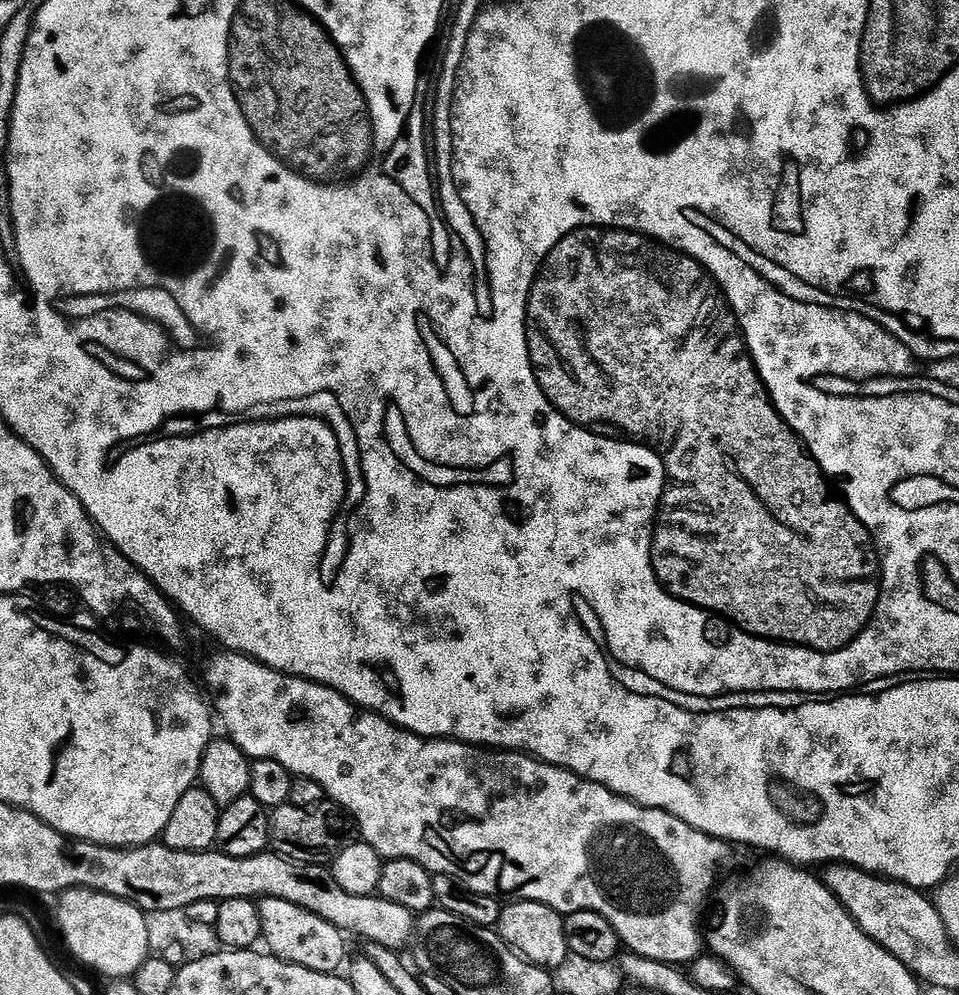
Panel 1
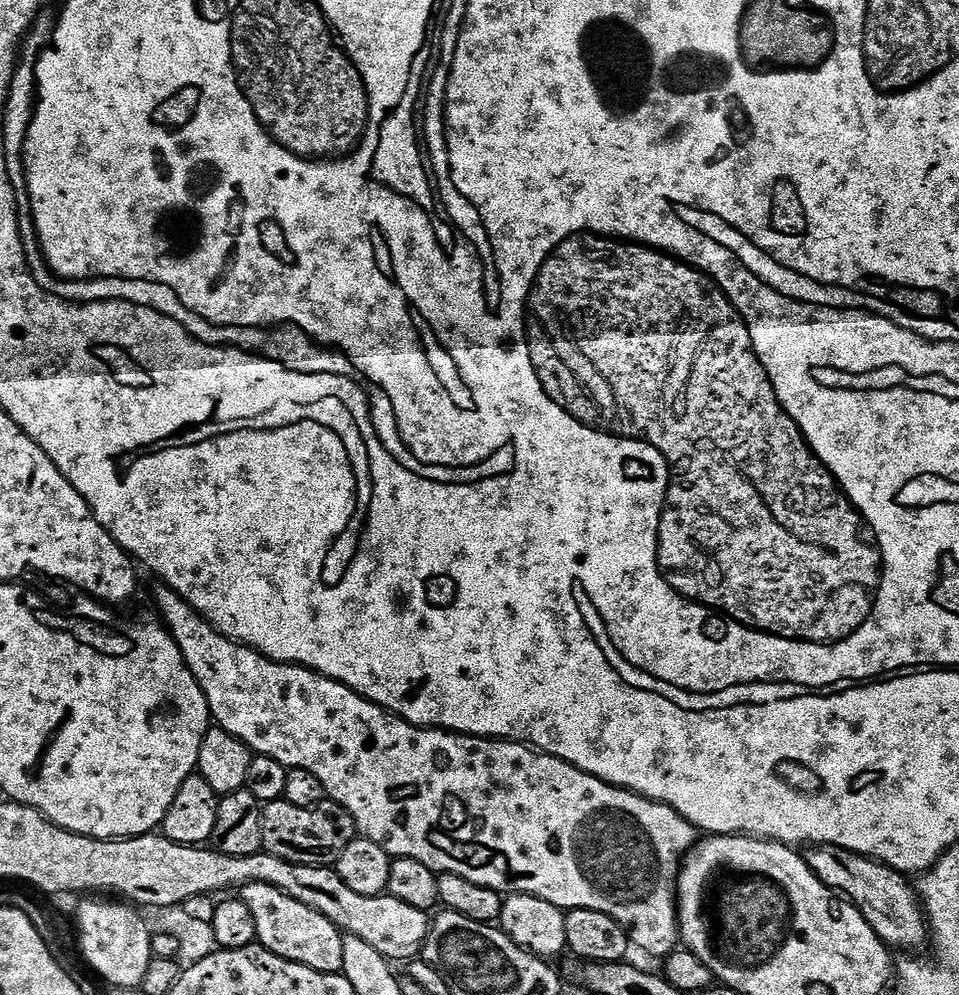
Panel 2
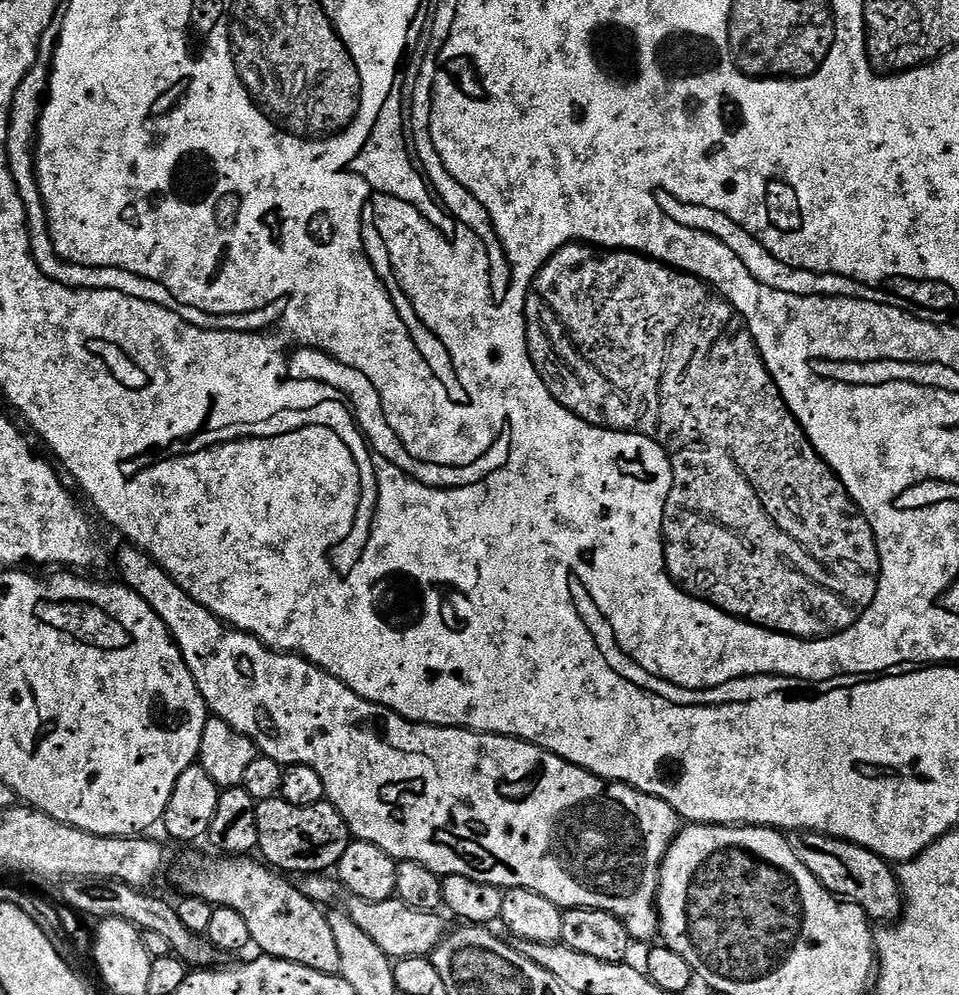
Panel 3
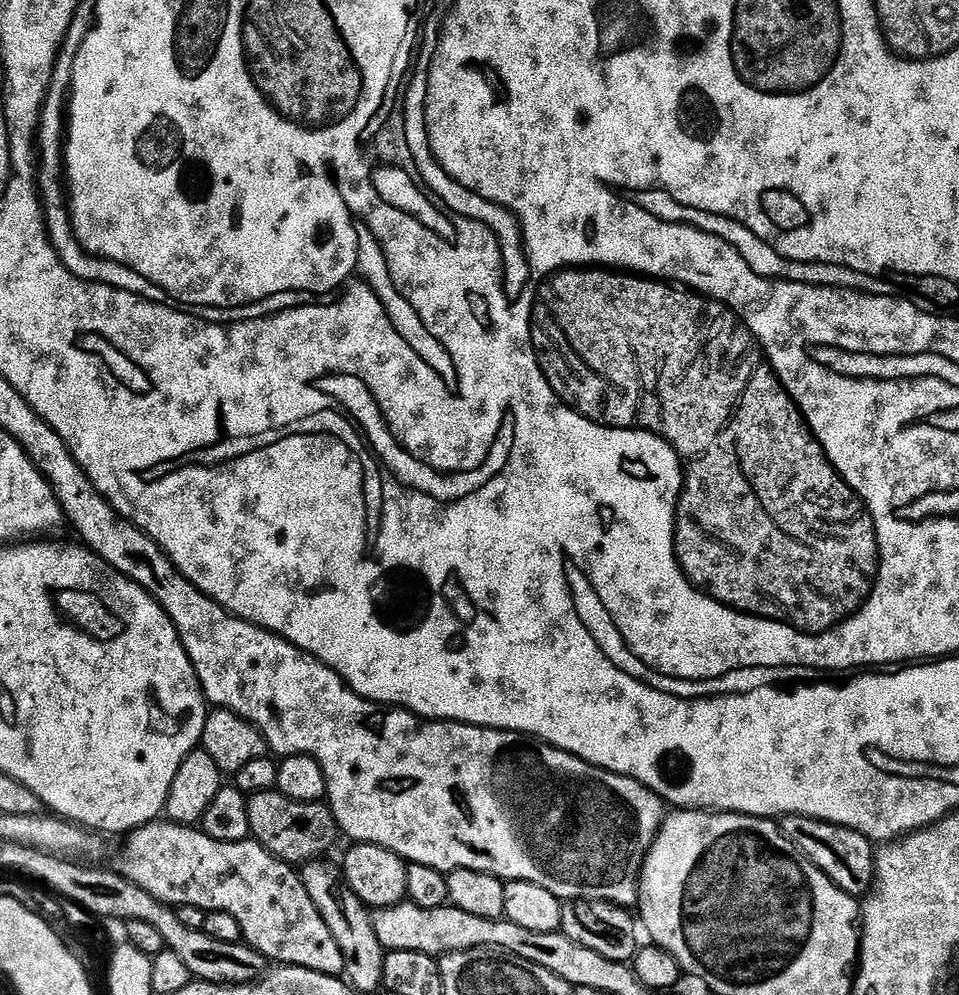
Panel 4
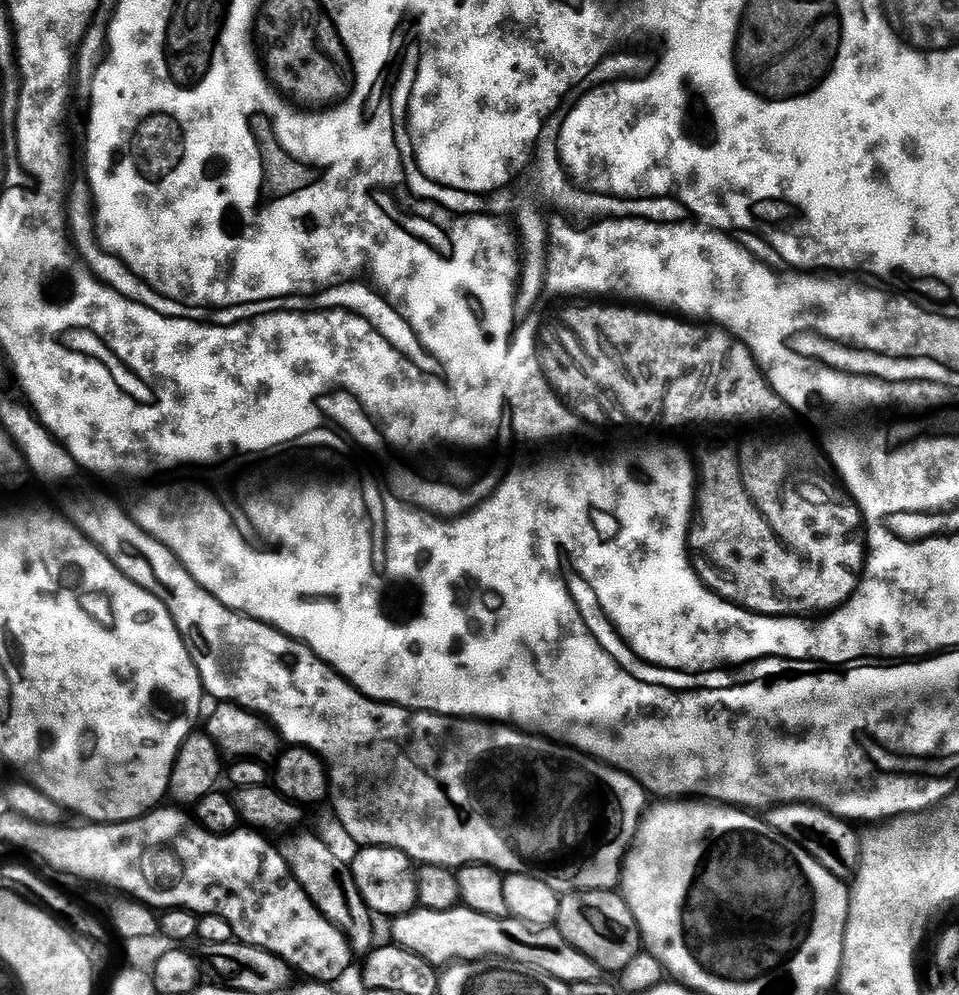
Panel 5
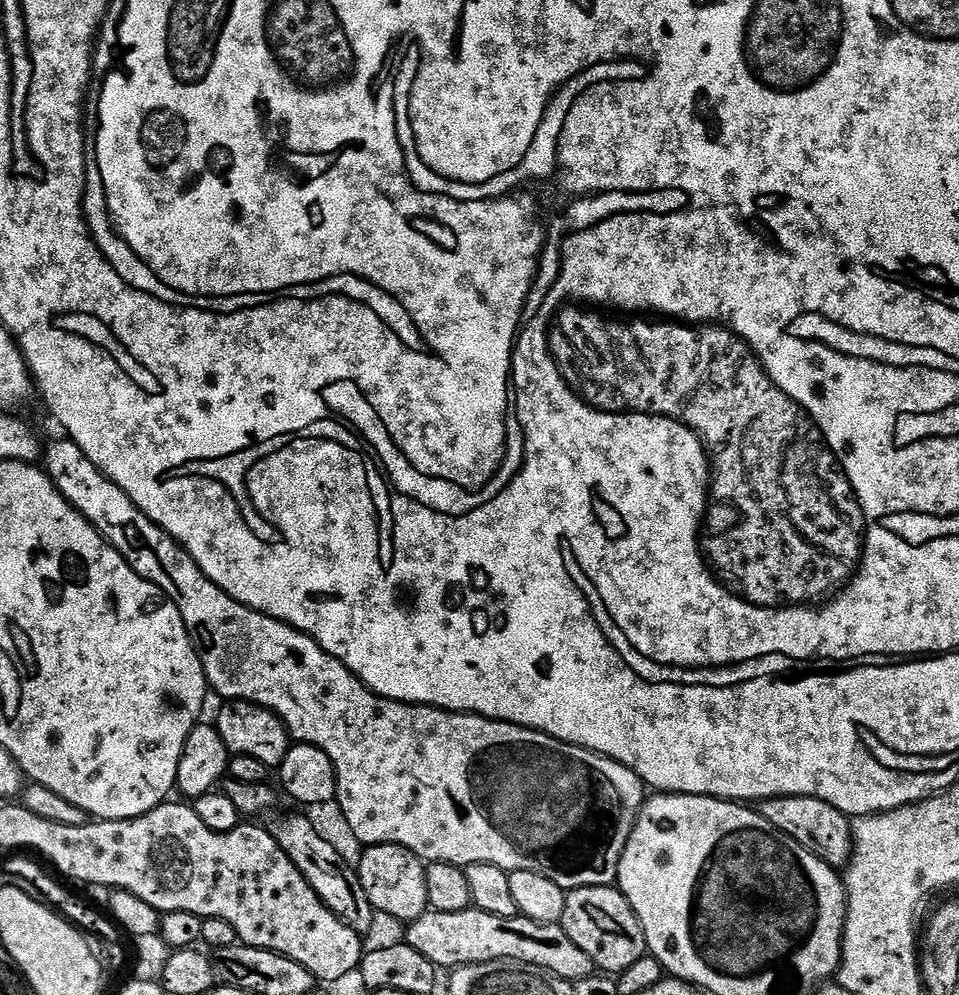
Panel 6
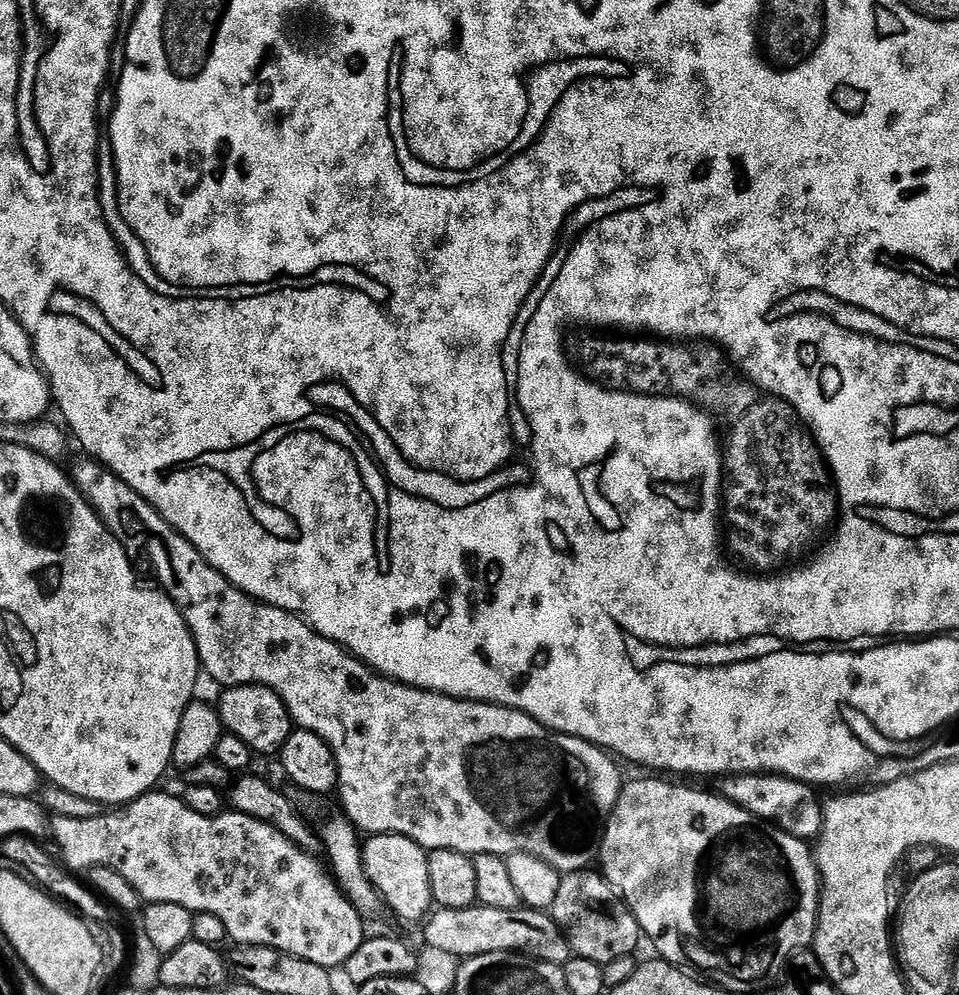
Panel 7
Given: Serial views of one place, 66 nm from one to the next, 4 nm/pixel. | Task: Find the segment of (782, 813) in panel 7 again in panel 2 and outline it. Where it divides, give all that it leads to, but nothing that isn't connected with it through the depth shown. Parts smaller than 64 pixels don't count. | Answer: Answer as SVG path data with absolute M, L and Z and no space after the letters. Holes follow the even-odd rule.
M818 844L806 852L812 873L833 893L839 894L847 903L854 905L866 918L868 925L878 934L878 938L889 949L920 948L930 940L930 929L926 913L917 889L908 885L909 877L902 872L894 872L878 860L859 856L857 852L842 850L838 846Z

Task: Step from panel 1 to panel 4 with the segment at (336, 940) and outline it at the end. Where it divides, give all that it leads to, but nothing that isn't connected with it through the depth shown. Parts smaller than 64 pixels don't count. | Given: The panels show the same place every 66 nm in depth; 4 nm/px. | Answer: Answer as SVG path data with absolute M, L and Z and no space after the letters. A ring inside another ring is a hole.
M160 823L143 824L127 837L128 845L118 865L127 880L142 886L142 890L154 894L154 898L169 906L189 904L198 906L205 914L231 914L238 926L242 926L243 943L262 953L265 961L277 960L275 963L280 966L305 968L327 976L339 977L343 973L344 959L338 950L338 942L334 942L330 926L322 922L318 906L314 906L301 873L293 865L279 860L251 838L242 842L218 842L196 826Z

